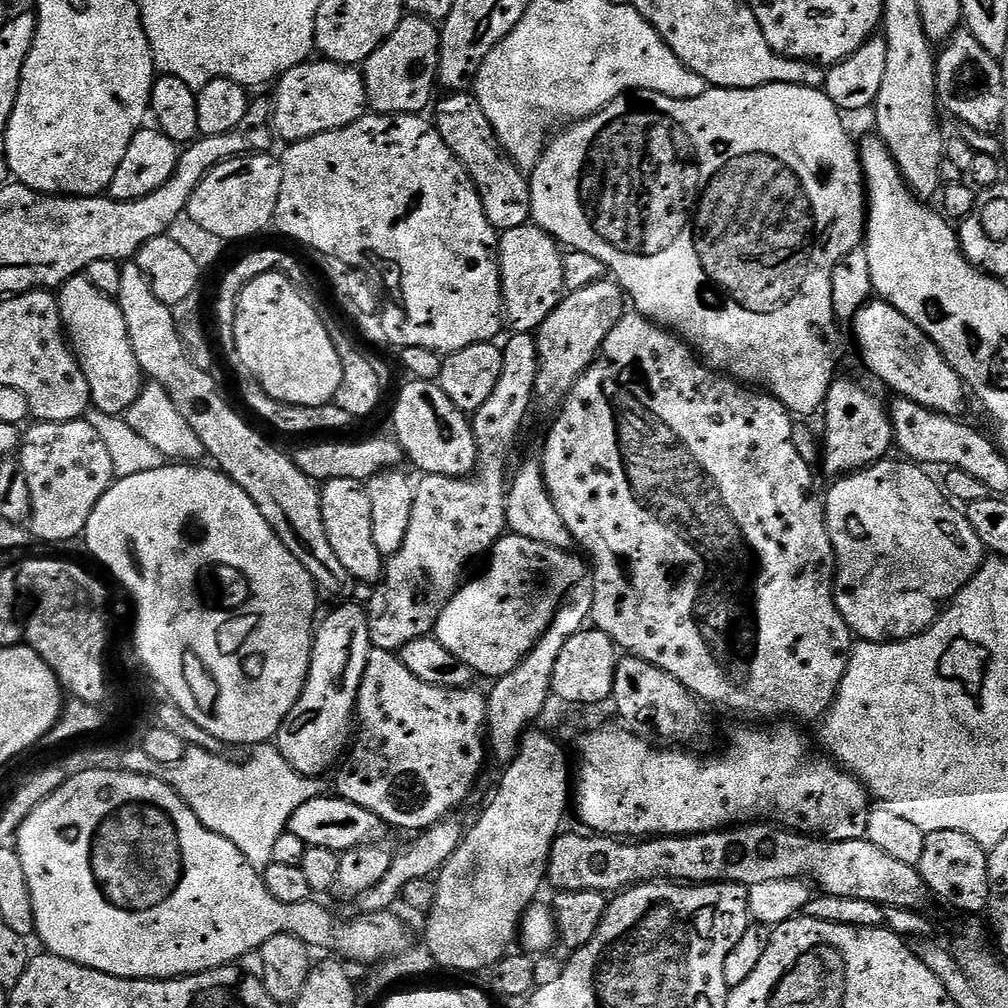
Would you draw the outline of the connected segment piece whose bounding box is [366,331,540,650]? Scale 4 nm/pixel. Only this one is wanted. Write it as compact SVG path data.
M517 332L511 333L512 337L508 341L503 341L502 344L502 374L498 374L498 386L494 386L494 391L490 393L490 398L486 398L486 402L482 402L482 406L471 417L470 423L472 425L472 433L476 439L476 467L474 475L471 478L449 478L447 476L430 476L425 475L424 481L415 485L416 497L414 498L414 514L410 514L410 530L406 530L406 542L402 542L402 546L392 556L387 557L384 574L380 577L377 596L372 596L366 603L366 611L368 614L368 625L370 626L370 634L372 635L373 645L377 648L386 648L389 650L400 650L406 642L410 640L417 640L420 636L427 636L436 627L436 620L440 617L440 612L444 605L447 604L448 599L460 587L462 581L465 579L464 567L471 562L475 556L483 557L485 553L491 549L492 545L505 535L506 525L508 519L506 518L506 506L504 505L506 499L506 476L504 480L504 467L508 464L508 451L512 448L512 442L516 438L516 434L520 430L524 419L528 416L528 407L534 404L534 389L536 386L536 375L540 369L540 359L538 358L538 350L536 349L536 338L531 332Z

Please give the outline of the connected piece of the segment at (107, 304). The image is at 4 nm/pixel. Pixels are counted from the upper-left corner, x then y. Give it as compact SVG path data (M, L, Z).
M84 274L71 276L65 284L60 285L58 289L58 303L60 306L60 321L64 324L66 339L72 352L76 355L76 361L80 364L80 369L86 378L86 382L90 386L90 394L92 395L91 407L95 409L96 412L105 412L108 416L123 417L128 409L134 406L134 402L139 398L140 393L144 391L146 387L146 377L144 371L140 368L138 358L134 354L134 346L130 342L128 331L126 330L126 318L122 318L122 310L120 309L119 303L117 303L113 297L102 294L102 290L98 290L98 286L94 286L89 282L87 275Z

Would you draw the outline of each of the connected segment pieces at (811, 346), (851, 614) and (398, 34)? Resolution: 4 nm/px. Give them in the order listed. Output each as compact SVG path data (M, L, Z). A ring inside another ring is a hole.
M787 82L764 84L752 89L709 87L702 94L688 99L667 96L662 92L633 90L614 98L609 104L599 108L597 112L569 123L565 132L557 131L549 139L544 151L540 153L540 160L530 172L532 220L537 228L543 228L545 232L549 232L561 245L567 246L569 249L577 248L586 254L594 254L594 258L598 258L604 263L605 269L611 273L616 283L626 293L627 299L635 311L659 324L660 327L667 328L675 335L683 338L693 349L698 350L699 355L713 369L719 370L745 385L759 386L761 389L767 390L777 400L781 400L788 407L788 411L797 417L808 416L811 412L819 413L824 407L824 399L828 397L832 381L838 376L838 372L836 372L836 323L838 323L838 317L832 301L832 274L843 256L849 256L861 247L866 227L866 185L863 166L860 164L860 149L857 141L855 139L852 141L852 136L848 133L848 128L844 125L843 119L845 120L845 117L836 107L836 103L819 87L803 88L800 84L787 84Z
M885 458L867 467L861 468L851 474L844 474L835 481L837 483L826 492L826 515L828 518L828 533L832 539L832 548L836 552L836 574L834 577L834 591L836 593L836 605L857 637L865 640L883 641L885 638L903 638L915 636L916 633L924 631L940 615L946 602L951 601L956 593L970 583L980 570L980 565L985 563L986 549L980 541L980 535L974 530L974 526L968 521L967 515L955 508L953 501L927 476L923 467L909 462L907 459L892 460Z
M415 14L405 15L400 25L370 54L370 58L364 61L362 71L364 74L364 85L368 95L368 108L376 114L387 114L400 116L403 112L420 114L425 111L428 103L431 105L432 87L437 87L438 73L440 70L440 28L427 16Z

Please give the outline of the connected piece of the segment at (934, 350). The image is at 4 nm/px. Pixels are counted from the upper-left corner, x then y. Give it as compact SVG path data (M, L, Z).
M879 298L869 299L857 309L850 325L856 331L856 340L860 343L865 362L893 388L896 396L906 396L948 416L961 415L966 393L964 379L952 369L952 364L940 353L940 347L893 304Z

